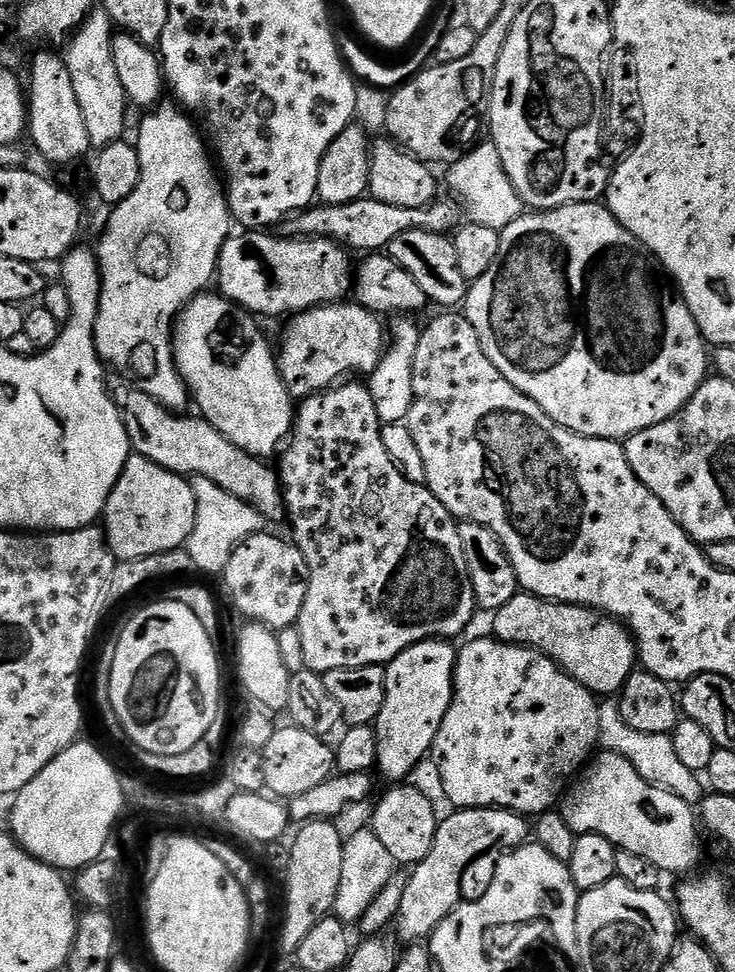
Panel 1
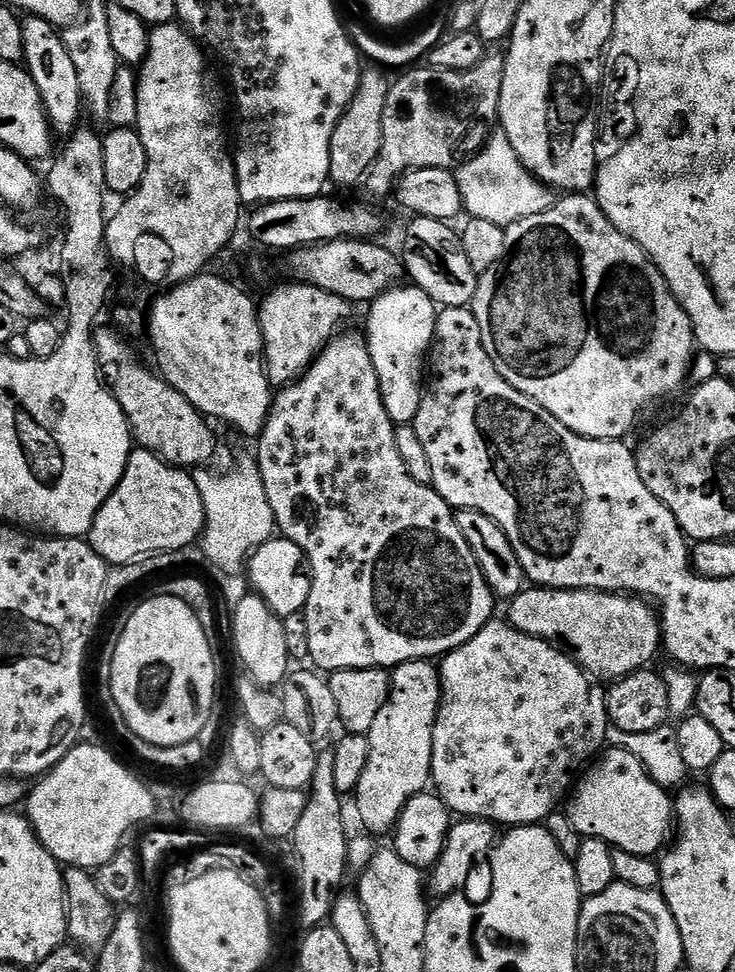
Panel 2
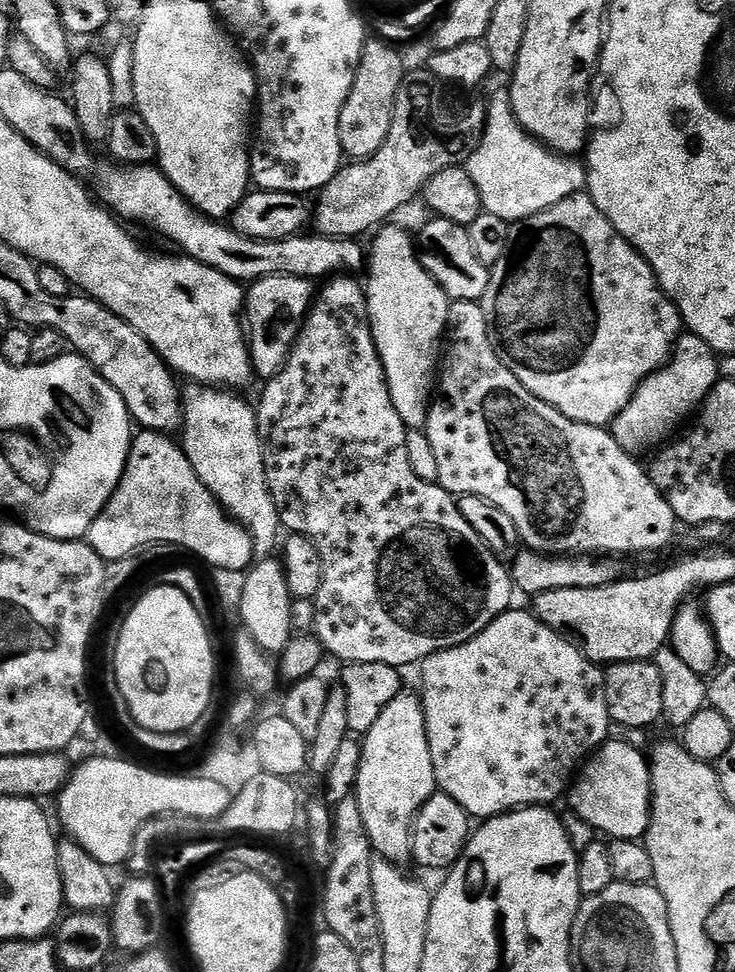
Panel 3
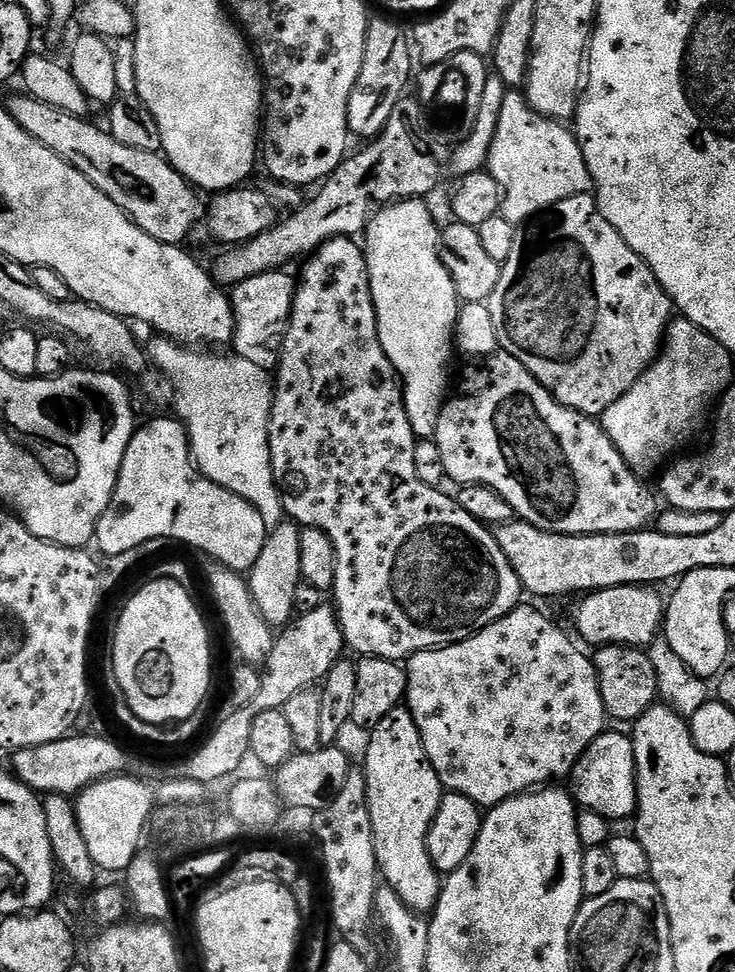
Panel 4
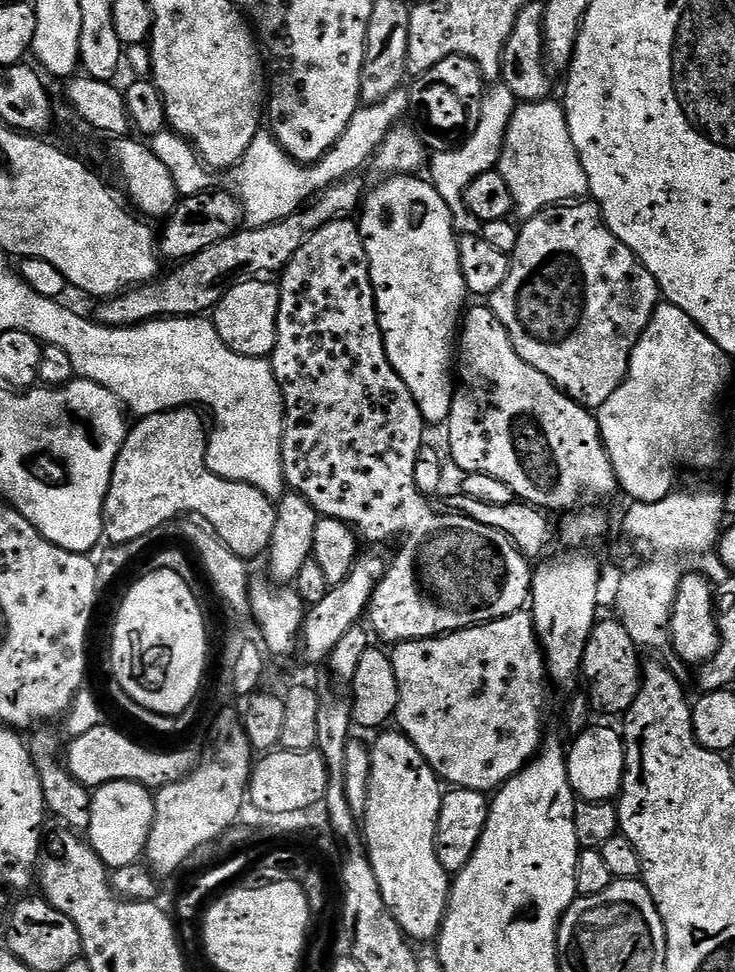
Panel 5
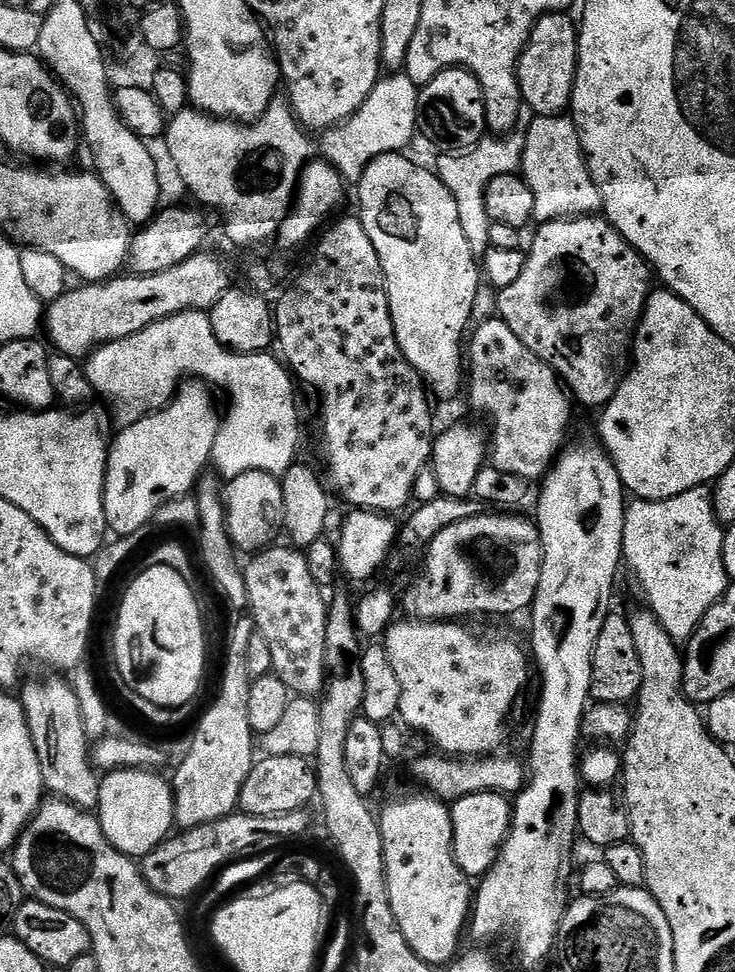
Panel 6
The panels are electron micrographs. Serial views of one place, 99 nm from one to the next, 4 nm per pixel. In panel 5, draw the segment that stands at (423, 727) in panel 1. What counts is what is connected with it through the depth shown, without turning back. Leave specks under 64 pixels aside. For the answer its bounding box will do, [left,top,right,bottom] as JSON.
[362,730,450,942]

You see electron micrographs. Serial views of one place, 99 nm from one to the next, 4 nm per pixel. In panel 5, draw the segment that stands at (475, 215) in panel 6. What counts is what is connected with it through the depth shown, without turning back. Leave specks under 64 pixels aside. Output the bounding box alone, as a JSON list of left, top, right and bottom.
[430,82,517,201]

